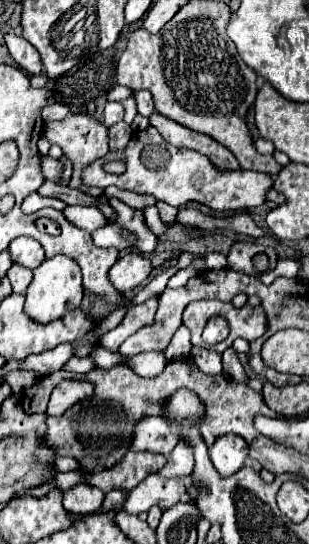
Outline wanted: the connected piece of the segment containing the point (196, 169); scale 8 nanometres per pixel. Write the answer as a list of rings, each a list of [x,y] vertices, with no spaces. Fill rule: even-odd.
[[[155,127],[137,131],[123,153],[107,153],[103,159],[97,159],[91,169],[83,173],[85,185],[91,187],[109,187],[117,185],[119,189],[153,195],[159,201],[165,201],[173,207],[181,207],[187,201],[203,203],[215,211],[237,211],[251,209],[265,203],[265,193],[273,187],[273,179],[267,173],[259,171],[217,171],[217,167],[203,155],[191,149],[177,149],[169,145]],[[109,161],[123,161],[125,173],[115,175],[103,169]]]

